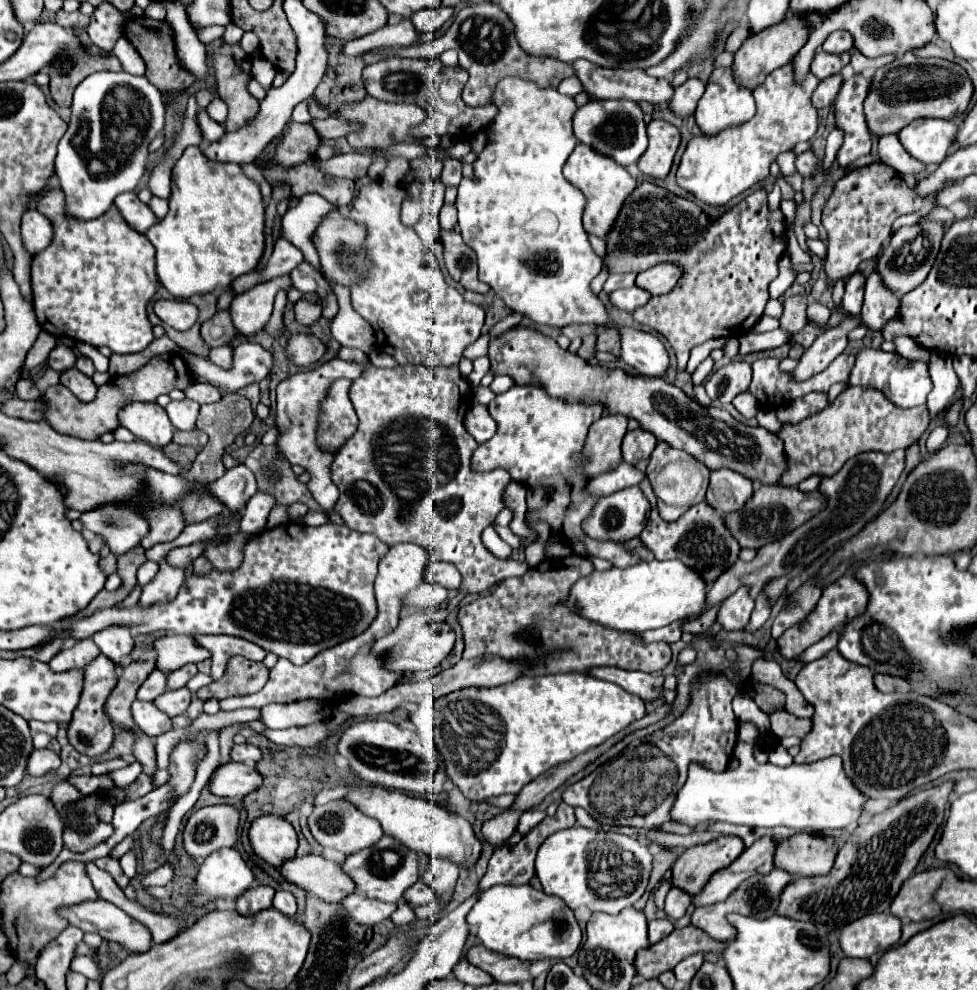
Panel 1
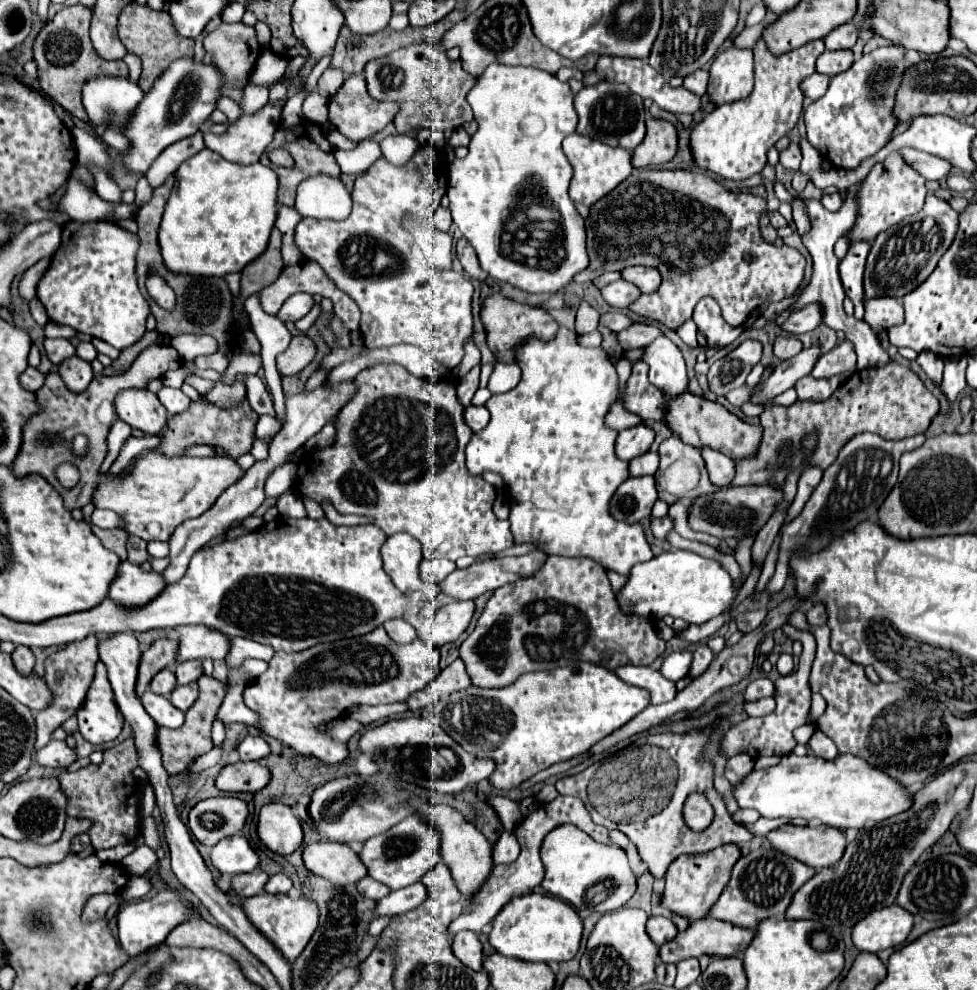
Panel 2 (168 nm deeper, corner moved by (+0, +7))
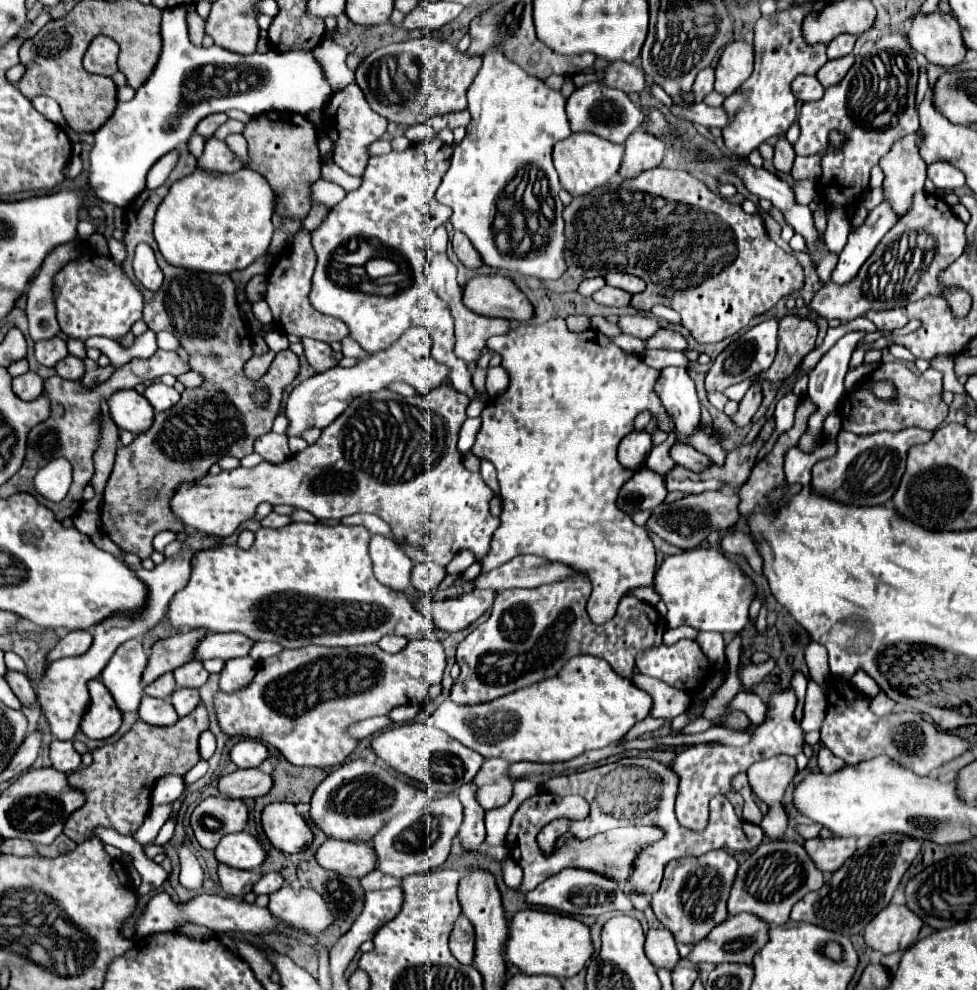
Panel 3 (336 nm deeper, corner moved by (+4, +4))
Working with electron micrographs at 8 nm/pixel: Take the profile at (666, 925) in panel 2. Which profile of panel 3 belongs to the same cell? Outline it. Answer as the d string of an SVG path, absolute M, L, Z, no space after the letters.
M666 928L648 930L644 950L646 950L648 960L656 968L672 970L680 960L680 954L678 954L678 948L676 948L676 940L674 940L672 932L666 930Z

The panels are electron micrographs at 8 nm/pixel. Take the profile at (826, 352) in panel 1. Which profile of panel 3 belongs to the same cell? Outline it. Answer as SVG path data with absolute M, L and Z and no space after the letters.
M752 384L752 386L748 388L746 396L742 398L740 408L738 408L738 412L732 416L732 420L734 420L738 426L750 424L752 418L754 418L754 414L758 412L758 408L760 408L760 404L762 404L762 398L764 398L764 394L762 394L762 384Z

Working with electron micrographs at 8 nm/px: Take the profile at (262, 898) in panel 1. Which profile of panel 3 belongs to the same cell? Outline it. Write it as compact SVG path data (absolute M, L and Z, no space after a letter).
M218 866L218 878L220 878L220 886L226 894L244 896L244 894L252 892L254 884L260 880L260 872L258 870L244 872L244 870L232 870L230 866Z

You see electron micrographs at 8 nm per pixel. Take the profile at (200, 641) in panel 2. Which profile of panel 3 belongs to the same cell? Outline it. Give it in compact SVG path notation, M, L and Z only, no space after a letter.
M206 634L194 650L194 658L198 660L208 660L208 658L220 658L220 660L230 660L238 656L246 656L248 650L252 648L252 640L244 638L242 634Z

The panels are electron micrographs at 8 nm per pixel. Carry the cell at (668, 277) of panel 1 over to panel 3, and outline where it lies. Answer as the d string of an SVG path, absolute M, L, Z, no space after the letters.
M610 272L604 278L606 278L608 286L622 288L622 290L626 290L630 294L638 294L638 292L646 290L646 282L642 278L636 278L636 276L626 274L626 272Z

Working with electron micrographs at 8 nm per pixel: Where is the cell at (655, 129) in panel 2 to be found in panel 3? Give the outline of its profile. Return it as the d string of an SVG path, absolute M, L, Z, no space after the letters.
M638 128L628 140L626 140L626 154L620 168L620 174L626 178L632 178L640 174L642 170L650 170L660 166L666 152L664 140L646 134L642 128Z

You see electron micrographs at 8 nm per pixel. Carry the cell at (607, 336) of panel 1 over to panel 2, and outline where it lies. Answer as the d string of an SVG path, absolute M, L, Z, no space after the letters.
M634 323L632 327L618 333L618 343L624 351L628 351L628 349L636 349L636 347L648 347L648 343L652 343L660 335L664 335L664 333L656 325Z

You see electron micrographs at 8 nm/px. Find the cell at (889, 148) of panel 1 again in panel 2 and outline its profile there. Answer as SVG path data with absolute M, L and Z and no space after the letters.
M904 147L904 149L900 149L900 153L926 179L942 179L942 177L948 177L948 173L952 169L952 165L946 159L940 159L936 155L928 155L924 151L916 151L916 149Z

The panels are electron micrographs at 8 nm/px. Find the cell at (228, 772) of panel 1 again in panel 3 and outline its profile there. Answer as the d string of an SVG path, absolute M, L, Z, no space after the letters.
M258 768L234 770L218 780L218 790L228 798L258 798L272 788L272 778Z

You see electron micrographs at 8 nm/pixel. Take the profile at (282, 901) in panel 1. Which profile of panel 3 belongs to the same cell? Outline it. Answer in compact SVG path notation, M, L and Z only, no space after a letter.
M268 872L254 886L254 894L272 894L284 886L284 878L278 872Z

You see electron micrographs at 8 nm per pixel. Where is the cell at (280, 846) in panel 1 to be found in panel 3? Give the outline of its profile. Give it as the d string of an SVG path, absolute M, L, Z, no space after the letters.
M288 802L268 804L264 808L262 830L270 844L284 854L296 854L312 844L312 832L308 824L296 812L294 804Z

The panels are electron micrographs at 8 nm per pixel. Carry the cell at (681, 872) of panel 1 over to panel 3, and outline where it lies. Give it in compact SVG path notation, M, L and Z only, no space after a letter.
M724 848L710 850L698 858L680 858L666 864L660 890L652 898L652 910L662 926L674 934L676 942L694 946L700 938L706 938L716 924L728 918L726 900L736 868L738 862Z

